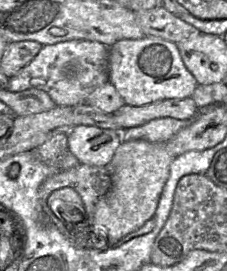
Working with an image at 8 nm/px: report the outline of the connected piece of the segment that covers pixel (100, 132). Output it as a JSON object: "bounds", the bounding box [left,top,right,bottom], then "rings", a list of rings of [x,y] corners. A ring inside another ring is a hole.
{"bounds":[67,126,120,167],"rings":[[[76,126],[67,135],[68,152],[80,164],[107,167],[120,145],[119,133],[93,126]]]}

